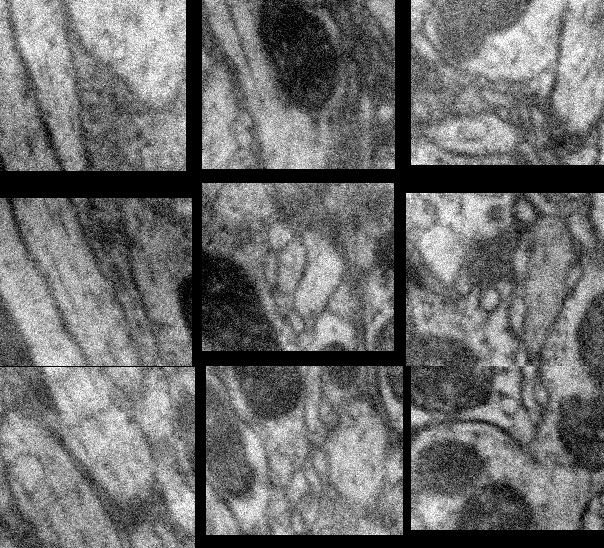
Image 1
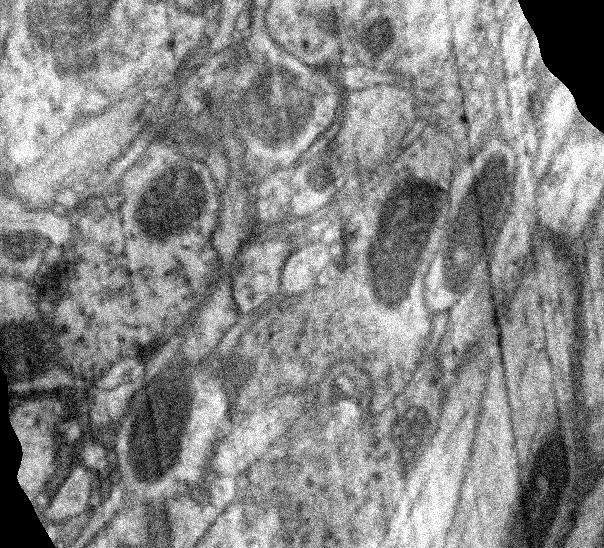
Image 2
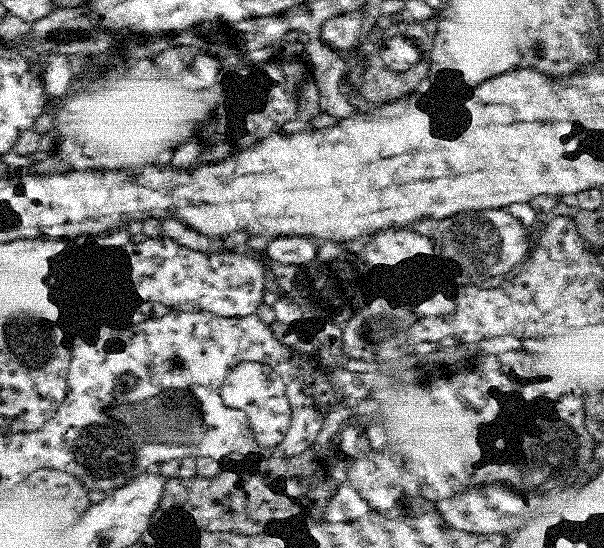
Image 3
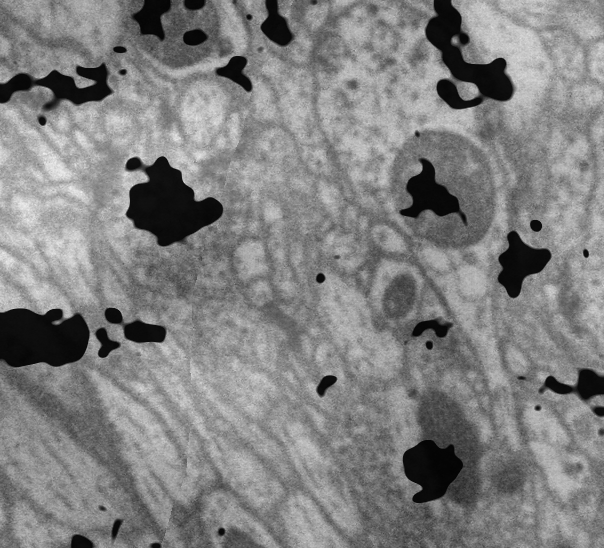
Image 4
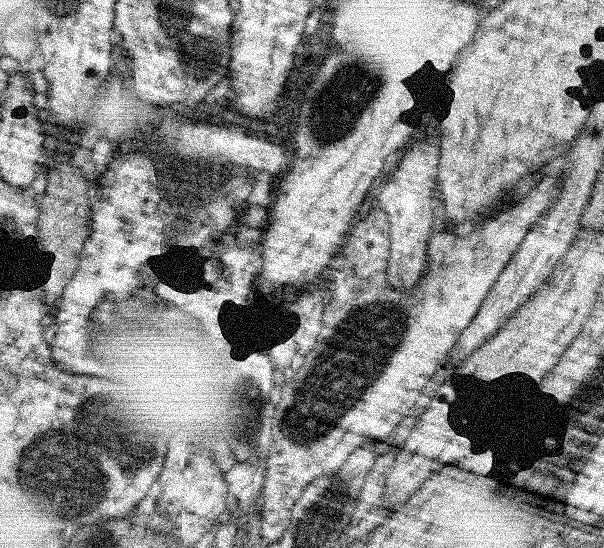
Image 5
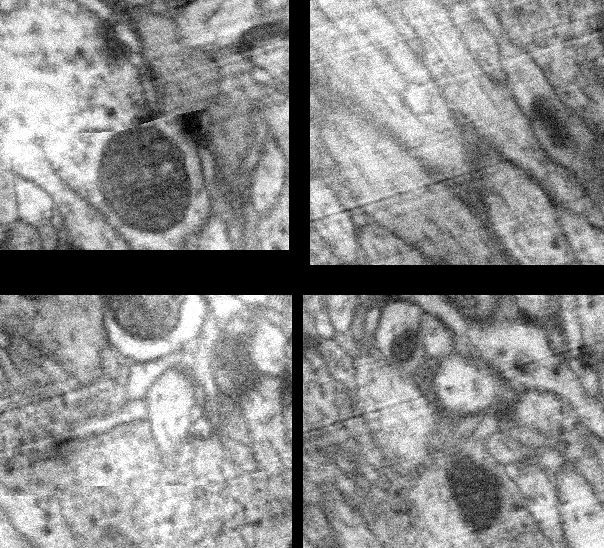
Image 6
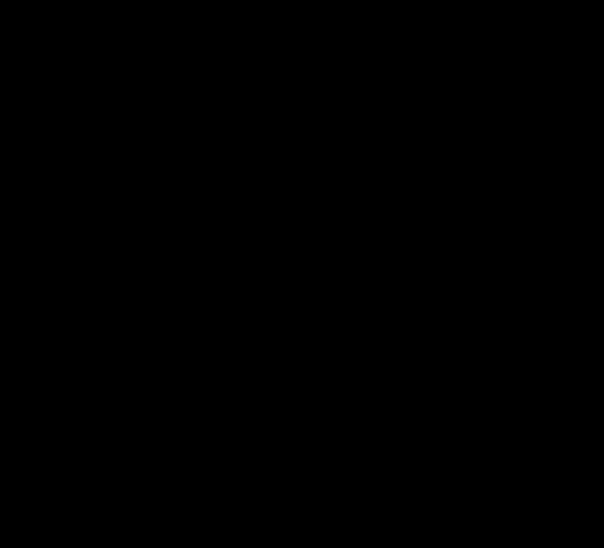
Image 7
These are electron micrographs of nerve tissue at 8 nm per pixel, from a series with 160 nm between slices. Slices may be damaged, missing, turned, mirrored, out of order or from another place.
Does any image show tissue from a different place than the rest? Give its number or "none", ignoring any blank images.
3

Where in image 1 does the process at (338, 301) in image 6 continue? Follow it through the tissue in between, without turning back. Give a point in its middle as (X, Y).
(292, 260)

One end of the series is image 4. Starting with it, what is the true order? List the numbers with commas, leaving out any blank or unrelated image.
4, 6, 2, 1, 5

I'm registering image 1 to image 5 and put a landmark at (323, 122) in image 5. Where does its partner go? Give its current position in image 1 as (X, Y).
(316, 88)

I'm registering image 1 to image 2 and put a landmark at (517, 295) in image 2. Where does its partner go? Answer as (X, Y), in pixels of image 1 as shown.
(119, 401)

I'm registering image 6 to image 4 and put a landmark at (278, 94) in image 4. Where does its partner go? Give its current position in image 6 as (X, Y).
(242, 405)

